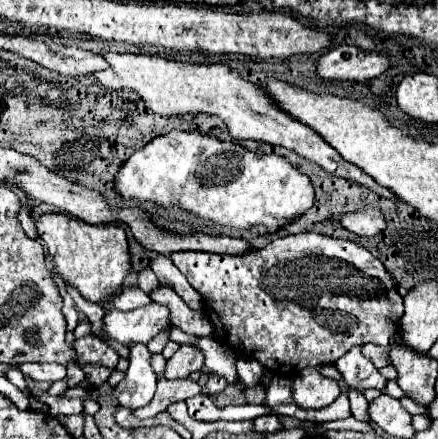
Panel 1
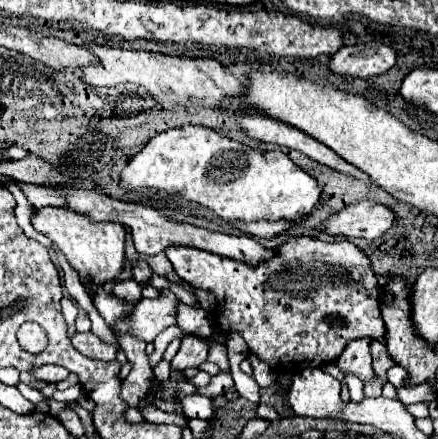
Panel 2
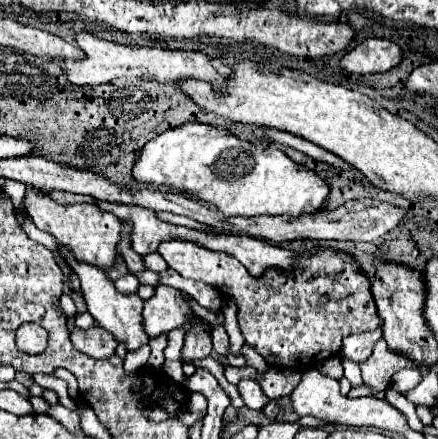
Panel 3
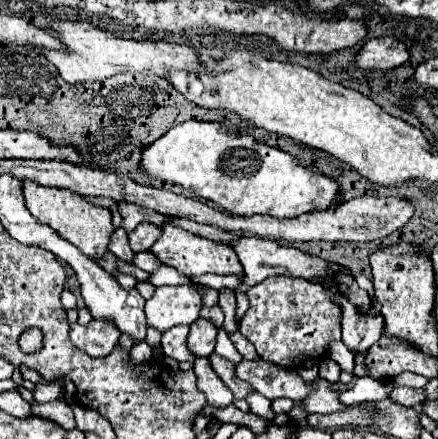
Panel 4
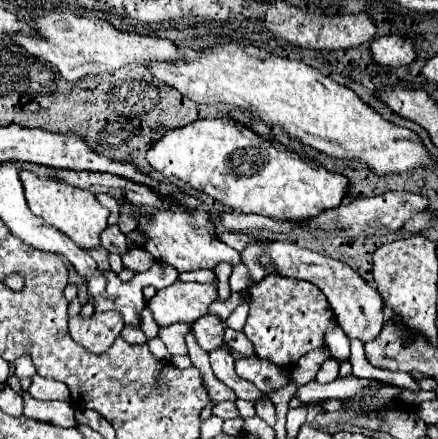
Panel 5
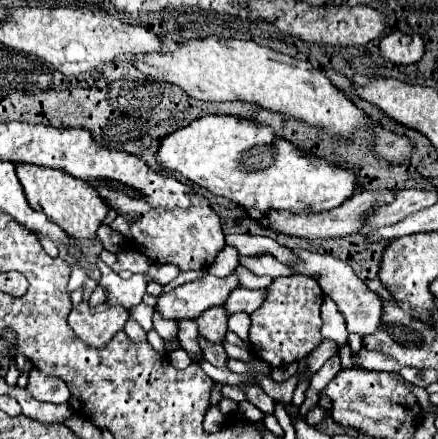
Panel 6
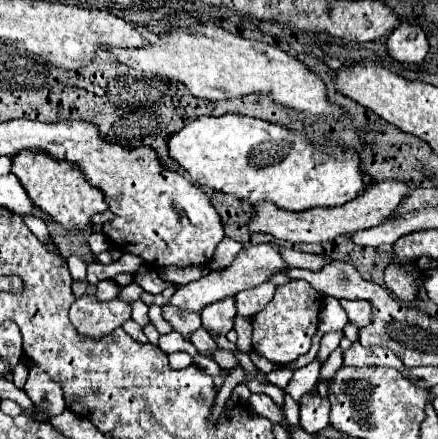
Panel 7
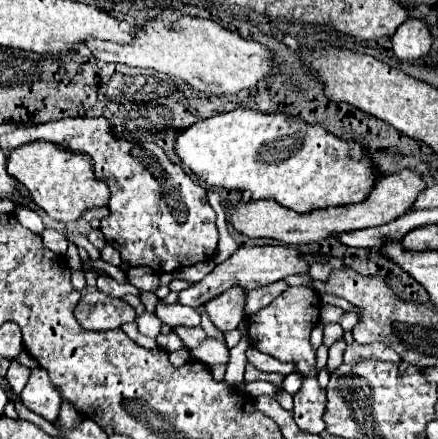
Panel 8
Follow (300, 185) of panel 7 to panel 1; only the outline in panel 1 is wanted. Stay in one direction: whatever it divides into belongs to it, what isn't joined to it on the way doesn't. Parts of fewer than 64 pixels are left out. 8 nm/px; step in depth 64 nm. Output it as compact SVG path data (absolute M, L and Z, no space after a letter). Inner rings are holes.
M174 130L170 134L158 136L144 148L136 150L118 170L114 178L114 190L124 200L154 202L156 206L190 212L202 220L212 220L214 224L250 230L254 226L266 226L268 230L280 230L288 222L294 222L314 204L314 192L308 176L300 174L288 160L280 156L256 156L236 142L220 142L218 138L200 132Z

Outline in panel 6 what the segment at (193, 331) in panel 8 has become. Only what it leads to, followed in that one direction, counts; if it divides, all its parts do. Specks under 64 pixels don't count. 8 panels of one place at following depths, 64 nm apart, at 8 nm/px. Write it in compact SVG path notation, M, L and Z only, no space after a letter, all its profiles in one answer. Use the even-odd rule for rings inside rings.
M200 340L200 346L202 346L202 352L204 352L204 358L216 366L216 368L228 368L228 354L224 350L222 344L204 344L204 340Z

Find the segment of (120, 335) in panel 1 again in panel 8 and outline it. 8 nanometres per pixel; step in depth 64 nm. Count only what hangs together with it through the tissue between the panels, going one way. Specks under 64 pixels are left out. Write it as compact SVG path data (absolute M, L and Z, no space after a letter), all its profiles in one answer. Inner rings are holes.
M252 246L252 248L238 248L226 262L218 264L210 274L206 274L200 282L188 286L178 294L178 302L190 308L200 308L206 302L214 300L222 292L232 286L240 286L242 290L256 290L260 286L278 282L290 274L302 274L308 270L308 264L298 258L298 252L292 246Z

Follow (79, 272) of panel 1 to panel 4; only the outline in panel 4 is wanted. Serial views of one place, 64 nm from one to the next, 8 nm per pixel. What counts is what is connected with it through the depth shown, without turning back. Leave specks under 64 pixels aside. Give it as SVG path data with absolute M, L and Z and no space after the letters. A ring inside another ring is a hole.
M28 180L22 184L22 190L24 190L26 208L40 224L48 224L58 236L62 236L64 240L74 244L80 252L84 252L94 262L98 262L106 256L110 238L116 230L116 226L112 224L112 214L108 208L94 206L74 192L60 190L60 188L46 188L40 184L32 184Z

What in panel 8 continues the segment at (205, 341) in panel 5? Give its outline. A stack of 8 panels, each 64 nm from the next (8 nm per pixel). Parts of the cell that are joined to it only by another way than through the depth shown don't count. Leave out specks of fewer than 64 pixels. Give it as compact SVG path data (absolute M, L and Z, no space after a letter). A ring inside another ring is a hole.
M230 288L222 296L216 296L216 300L210 300L208 304L204 304L208 318L214 322L214 326L220 332L230 332L242 322L244 294L246 292L240 292L240 288Z

